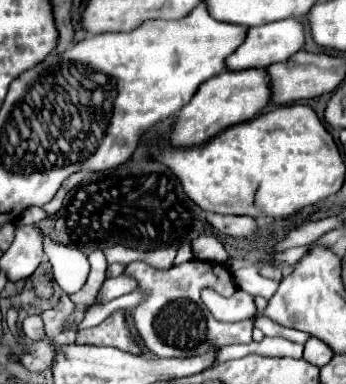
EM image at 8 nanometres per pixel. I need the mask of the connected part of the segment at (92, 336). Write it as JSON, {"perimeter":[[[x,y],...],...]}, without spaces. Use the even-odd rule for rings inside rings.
{"perimeter":[[[113,312],[107,320],[103,320],[99,326],[95,328],[87,328],[87,330],[79,330],[77,332],[77,342],[79,344],[101,344],[101,346],[115,346],[121,348],[125,352],[131,354],[141,354],[139,346],[135,344],[133,336],[127,330],[125,324],[125,312]]]}

